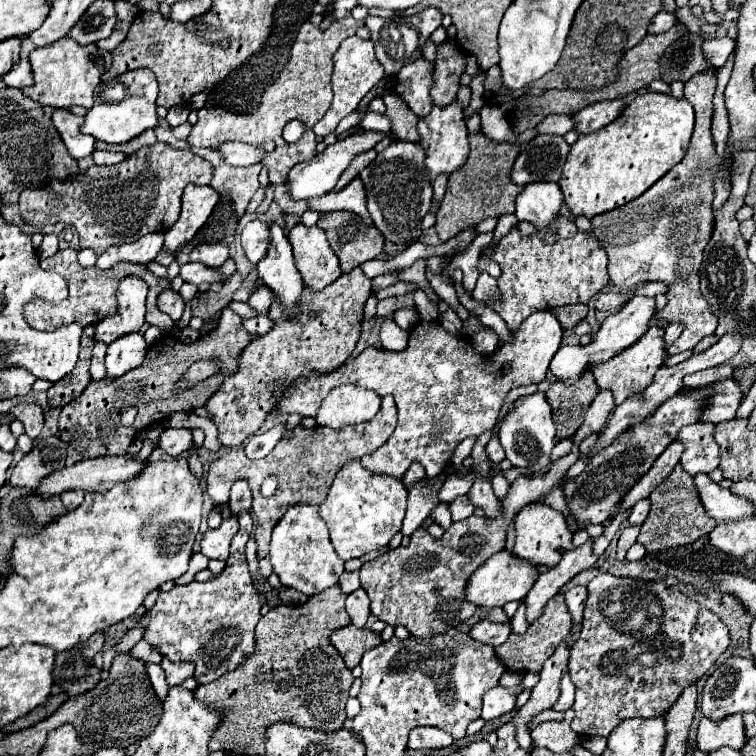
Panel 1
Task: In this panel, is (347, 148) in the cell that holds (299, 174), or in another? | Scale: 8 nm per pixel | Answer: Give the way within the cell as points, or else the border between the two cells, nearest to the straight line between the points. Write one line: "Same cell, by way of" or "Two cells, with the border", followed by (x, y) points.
Same cell, by way of (299, 175)

